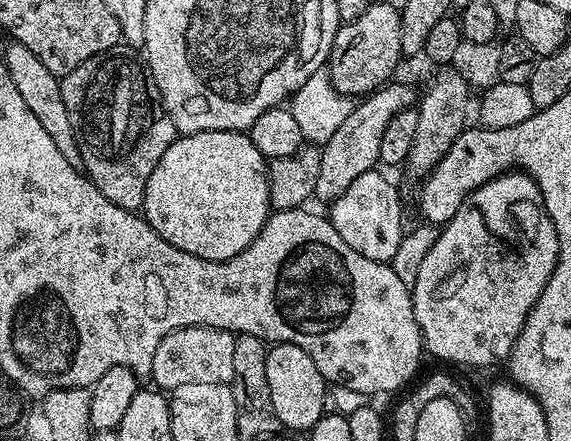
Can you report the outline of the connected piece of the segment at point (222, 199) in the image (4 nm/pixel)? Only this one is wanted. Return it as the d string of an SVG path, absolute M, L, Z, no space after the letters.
M206 130L196 134L176 137L176 142L168 141L163 155L149 176L149 184L143 187L142 217L173 248L189 252L189 256L201 256L201 260L224 262L249 248L261 232L272 213L271 193L267 179L268 159L253 144L253 140L238 130Z

